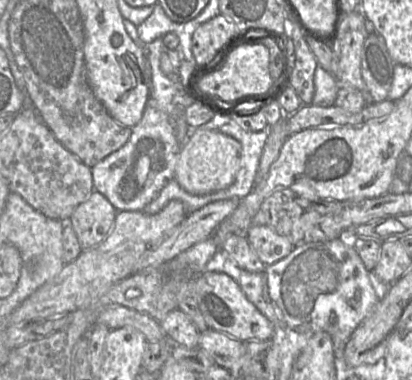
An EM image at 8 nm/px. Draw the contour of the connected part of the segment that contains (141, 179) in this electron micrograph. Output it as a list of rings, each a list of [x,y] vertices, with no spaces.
[[[162,38],[144,46],[151,69],[150,96],[142,119],[133,127],[127,143],[91,168],[94,190],[104,195],[120,211],[142,211],[174,178],[176,161],[183,146],[175,134],[173,115],[182,106],[174,104],[177,89],[161,69],[161,54],[166,54],[177,71],[181,64],[176,49],[165,47]]]

